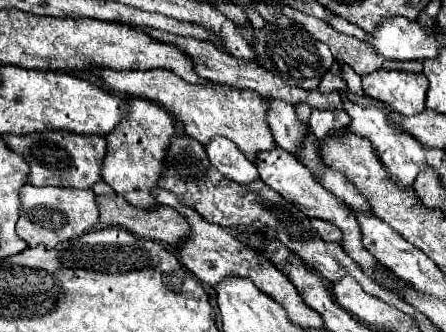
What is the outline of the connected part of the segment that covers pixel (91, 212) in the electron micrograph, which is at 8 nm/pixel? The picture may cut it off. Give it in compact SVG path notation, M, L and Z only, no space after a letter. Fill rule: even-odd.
M21 187L21 215L17 221L17 235L29 245L37 247L43 243L53 249L61 241L69 241L75 235L83 235L93 229L99 221L99 211L95 205L95 193L91 189L61 189L61 187Z

